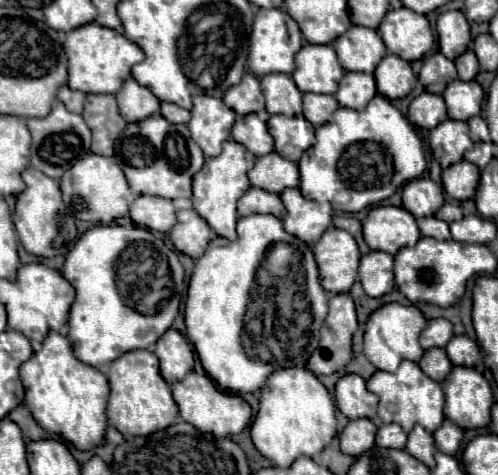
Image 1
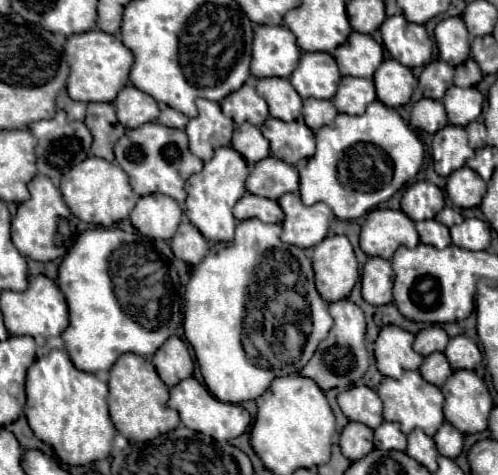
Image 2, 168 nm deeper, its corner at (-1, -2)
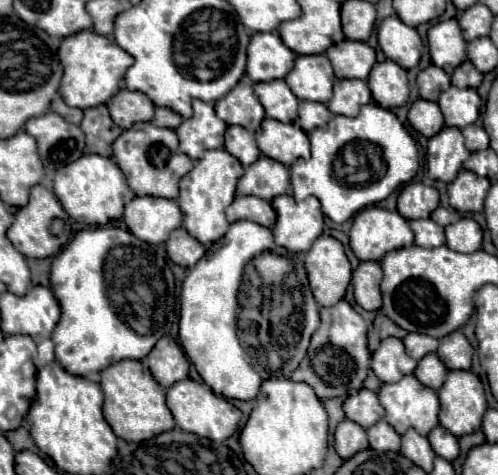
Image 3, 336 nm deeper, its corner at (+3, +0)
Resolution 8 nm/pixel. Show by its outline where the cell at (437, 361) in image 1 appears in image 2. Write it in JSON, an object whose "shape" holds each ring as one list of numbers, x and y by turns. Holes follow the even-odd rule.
{"shape":[[433,352,433,356,427,356,425,358,425,362,421,364,419,372,421,372,421,376,427,382,431,382,435,386,443,386,443,382,451,376,453,370,451,370,449,362,445,360,445,354,443,352]]}

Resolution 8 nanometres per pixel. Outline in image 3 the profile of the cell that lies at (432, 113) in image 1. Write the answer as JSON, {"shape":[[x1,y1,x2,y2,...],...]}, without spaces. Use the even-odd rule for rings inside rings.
{"shape":[[423,98,413,102,413,106,409,108,409,114,407,114,407,120,417,132,421,132,427,138,431,138,433,134,437,134,443,128,443,118,441,118,439,106,435,102,429,102]]}

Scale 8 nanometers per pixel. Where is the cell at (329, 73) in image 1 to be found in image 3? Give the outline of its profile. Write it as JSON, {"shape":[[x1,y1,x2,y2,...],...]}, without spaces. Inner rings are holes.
{"shape":[[325,54,297,56,295,68,285,78,299,100,313,102,329,102,333,94,333,80,333,68]]}

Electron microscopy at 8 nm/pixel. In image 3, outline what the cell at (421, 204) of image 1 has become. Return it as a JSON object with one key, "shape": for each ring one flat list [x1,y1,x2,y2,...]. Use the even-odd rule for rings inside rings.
{"shape":[[421,182,407,184,397,198,397,212,407,220,429,218,437,206,439,206,439,192]]}

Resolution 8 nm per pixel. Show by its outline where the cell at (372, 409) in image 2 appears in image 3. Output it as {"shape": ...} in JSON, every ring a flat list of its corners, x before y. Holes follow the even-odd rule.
{"shape":[[361,388,357,394,349,396,343,404,345,416,353,422,357,422,363,428,373,426,373,422,379,422,385,414,385,408,379,404,379,398,375,392]]}

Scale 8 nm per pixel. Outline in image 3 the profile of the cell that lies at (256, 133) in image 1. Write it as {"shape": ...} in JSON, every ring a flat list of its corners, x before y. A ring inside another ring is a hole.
{"shape":[[229,126,225,132,225,150,233,154,243,166,253,164,261,152,257,150,257,142,253,132,241,128,241,126]]}

